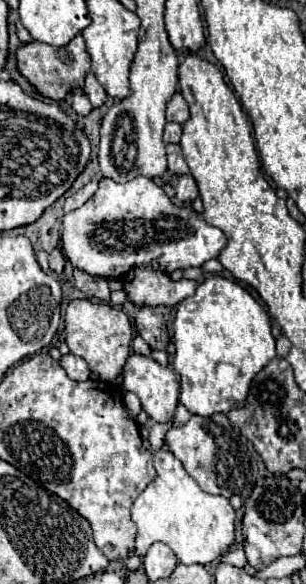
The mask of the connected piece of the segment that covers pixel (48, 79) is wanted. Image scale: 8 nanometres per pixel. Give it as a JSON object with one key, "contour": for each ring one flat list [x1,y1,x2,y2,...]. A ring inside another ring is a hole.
{"contour":[[76,35,68,45,66,51,72,55,72,63,64,63,58,57,58,49,50,47,46,43,38,43,32,41,28,45,22,45,16,51,16,59,18,59,18,69,20,73,44,95,50,99,64,99,72,87,82,87,84,85,84,77,90,71,90,55,86,51,86,41,82,35]]}

